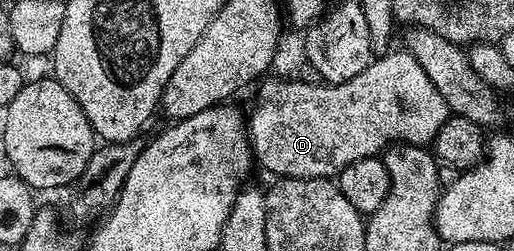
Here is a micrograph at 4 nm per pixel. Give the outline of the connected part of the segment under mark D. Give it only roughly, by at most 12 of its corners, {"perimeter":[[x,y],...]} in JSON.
{"perimeter":[[406,52],[334,84],[264,81],[256,163],[330,178],[449,111]]}

